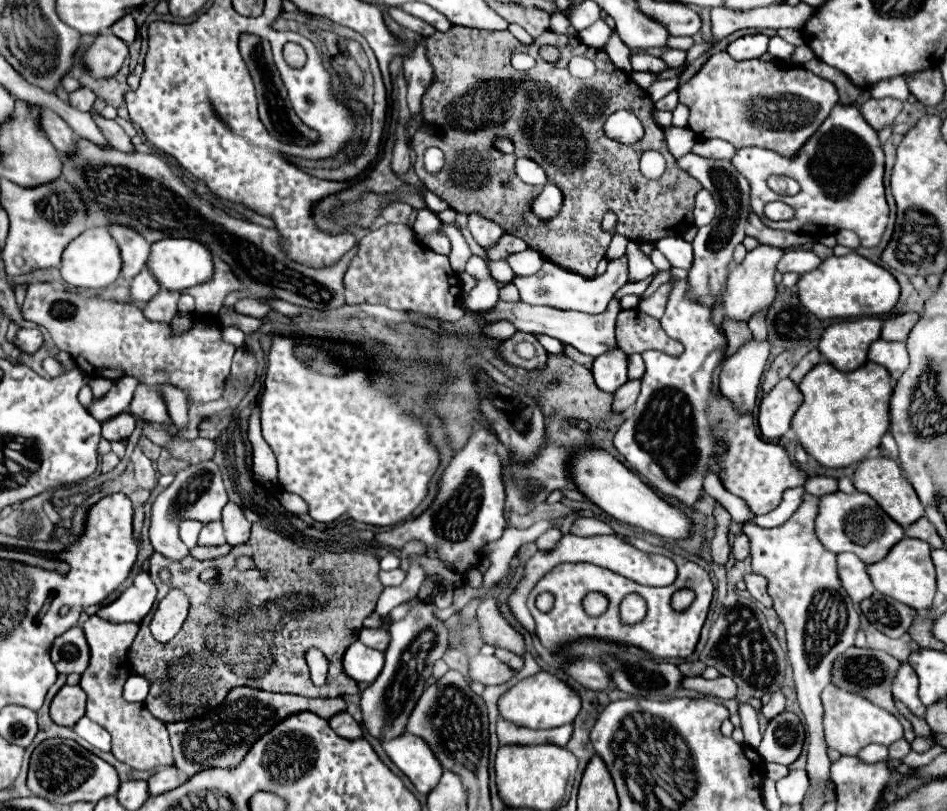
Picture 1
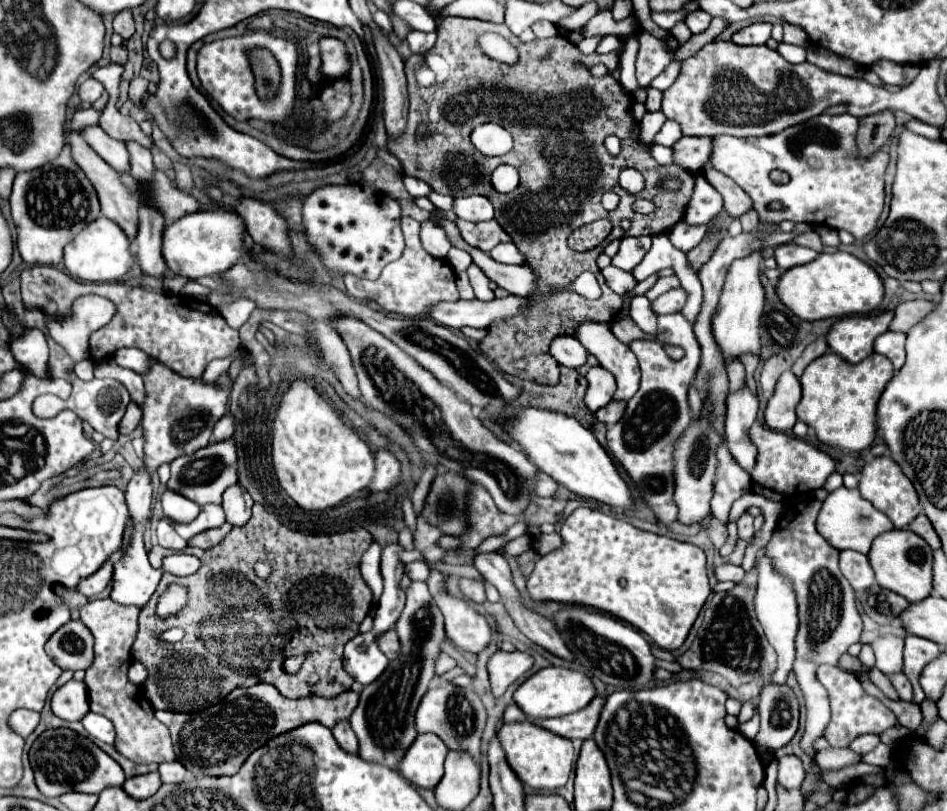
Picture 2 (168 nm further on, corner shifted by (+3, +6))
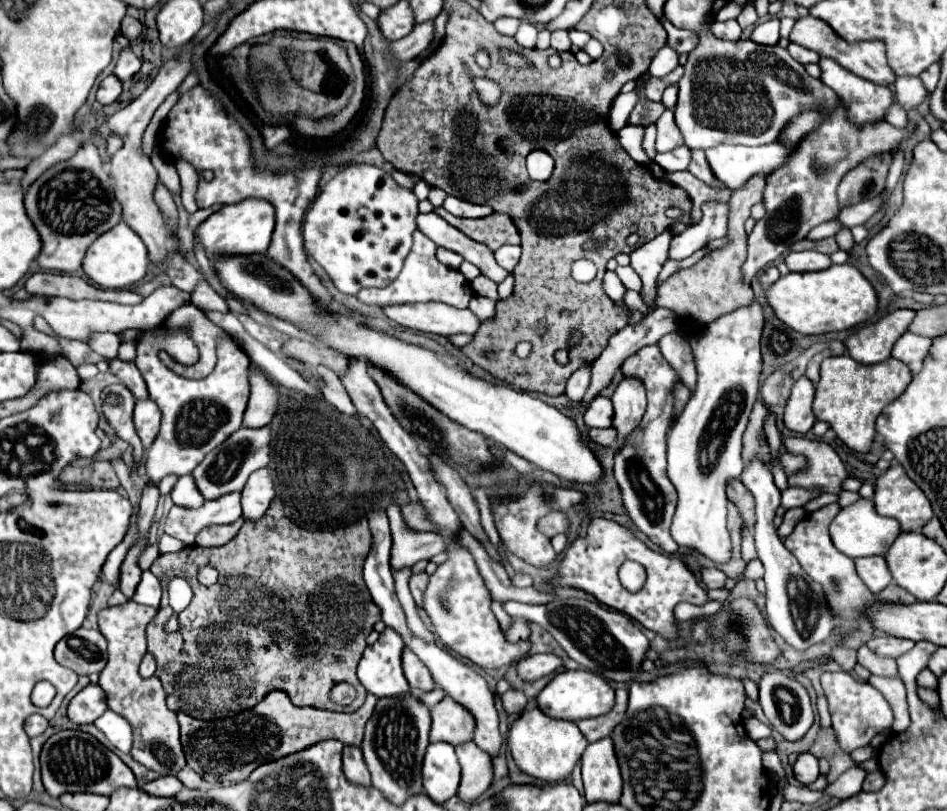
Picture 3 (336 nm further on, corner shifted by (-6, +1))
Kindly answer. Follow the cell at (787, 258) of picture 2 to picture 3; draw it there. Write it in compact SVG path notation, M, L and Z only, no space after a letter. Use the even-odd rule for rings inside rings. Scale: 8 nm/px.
M800 251L800 253L788 253L784 263L790 271L822 271L832 265L830 257L818 251Z

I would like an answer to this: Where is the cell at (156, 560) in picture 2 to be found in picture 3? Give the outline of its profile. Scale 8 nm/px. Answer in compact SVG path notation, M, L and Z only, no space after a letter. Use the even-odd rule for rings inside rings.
M274 499L272 505L268 507L268 511L264 513L264 517L260 521L244 521L244 525L240 527L238 535L228 541L226 545L220 545L220 547L200 547L200 545L190 545L188 549L182 549L178 553L166 553L166 555L160 555L150 571L156 573L162 589L164 589L164 595L162 595L162 603L160 603L160 609L156 613L156 617L148 623L148 651L156 657L158 661L158 669L156 669L156 677L162 681L164 689L166 689L166 695L168 695L168 709L172 711L182 711L182 713L188 713L196 719L220 719L220 717L230 717L232 713L240 713L244 709L252 709L254 705L258 705L270 691L286 691L290 701L296 705L296 707L318 707L318 709L328 709L328 711L356 711L360 709L360 705L364 703L364 697L366 697L366 689L360 685L358 677L356 677L356 665L362 657L362 651L366 647L366 637L372 633L374 625L380 621L380 607L372 601L370 593L368 593L368 587L364 585L364 579L362 579L362 565L364 565L364 559L370 551L370 545L372 545L372 537L370 537L370 529L368 529L368 521L366 517L360 517L356 523L350 523L346 527L340 527L340 529L324 529L324 531L312 531L312 529L304 529L304 527L298 527L292 519L288 519L284 515L284 505L282 505L282 499ZM200 565L210 565L210 567L216 567L220 571L220 579L216 585L212 587L204 587L196 581L196 571ZM172 577L184 577L190 587L192 587L192 603L178 613L178 621L180 621L180 631L178 633L164 633L162 625L172 617L172 609L168 605L168 591L166 591L166 585ZM340 681L346 681L350 683L354 689L356 689L356 699L354 703L350 703L348 707L342 707L342 705L336 705L330 701L330 689L340 683Z

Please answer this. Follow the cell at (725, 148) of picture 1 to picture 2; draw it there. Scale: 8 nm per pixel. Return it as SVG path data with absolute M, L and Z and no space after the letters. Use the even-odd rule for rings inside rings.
M683 136L675 148L675 164L687 168L689 172L699 172L703 164L709 162L711 158L711 148L713 148L713 138L707 136Z

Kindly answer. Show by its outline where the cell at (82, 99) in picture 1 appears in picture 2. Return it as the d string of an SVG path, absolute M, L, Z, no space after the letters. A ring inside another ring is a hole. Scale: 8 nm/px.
M89 78L89 80L85 80L85 82L79 86L77 94L79 94L79 100L81 100L83 104L93 104L93 102L103 94L103 84L97 82L97 80L93 80L93 78Z

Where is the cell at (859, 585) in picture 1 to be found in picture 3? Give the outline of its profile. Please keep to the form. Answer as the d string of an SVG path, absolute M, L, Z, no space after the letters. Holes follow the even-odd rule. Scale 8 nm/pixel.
M882 555L878 557L858 557L854 559L856 571L862 577L862 581L868 585L868 589L876 595L880 593L886 585L892 583L890 569L886 565L886 559Z

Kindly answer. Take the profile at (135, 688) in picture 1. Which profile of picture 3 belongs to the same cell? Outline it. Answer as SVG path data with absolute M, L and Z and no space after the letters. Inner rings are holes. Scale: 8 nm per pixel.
M146 653L142 663L140 663L140 675L142 677L152 677L156 671L156 659L152 657L152 653Z

